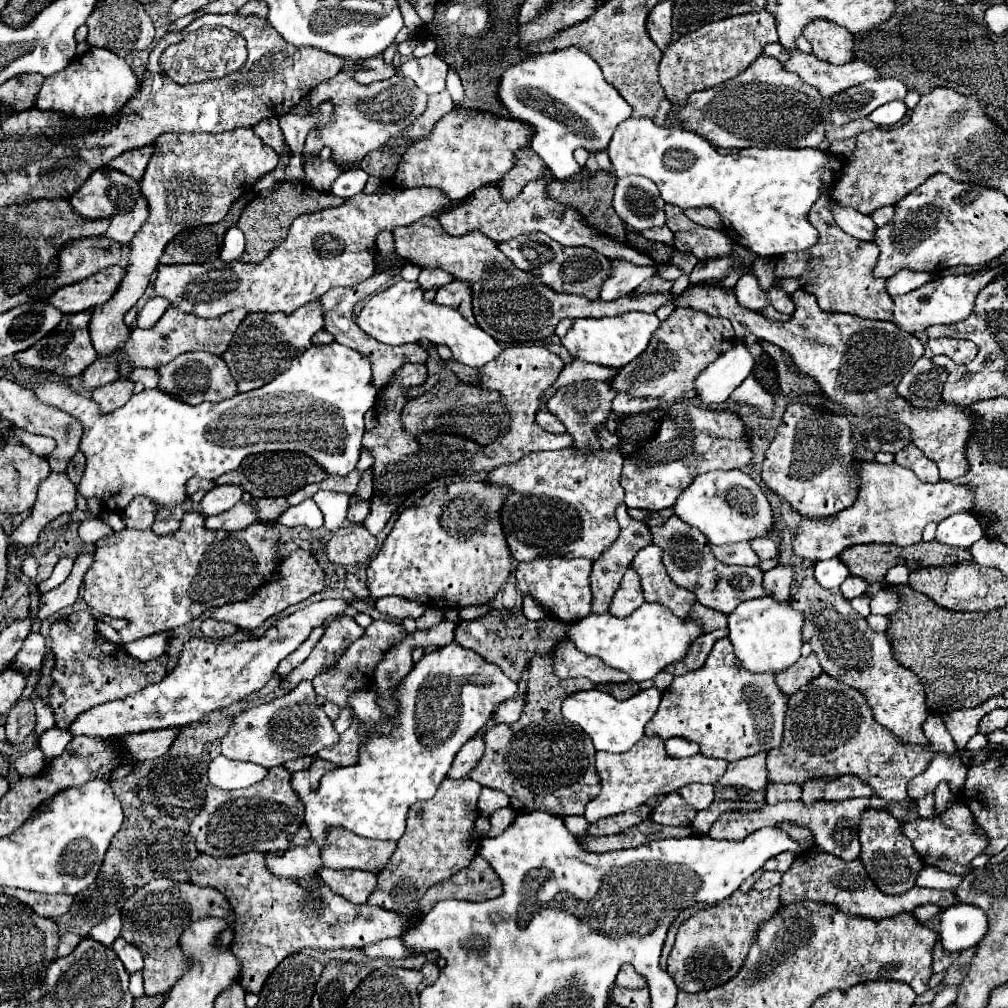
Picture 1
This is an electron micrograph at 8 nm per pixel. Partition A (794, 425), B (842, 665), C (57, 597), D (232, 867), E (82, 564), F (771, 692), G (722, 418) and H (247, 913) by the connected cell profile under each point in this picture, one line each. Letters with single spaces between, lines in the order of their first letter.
A
B
C E
D H
F
G

